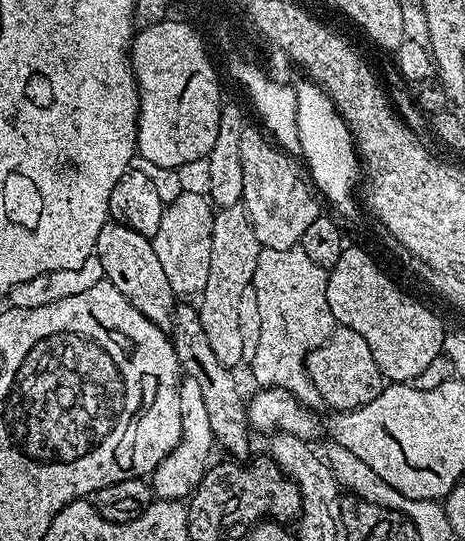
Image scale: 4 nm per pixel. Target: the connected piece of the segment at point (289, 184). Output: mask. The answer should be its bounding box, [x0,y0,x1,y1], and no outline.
[240,128,322,249]

